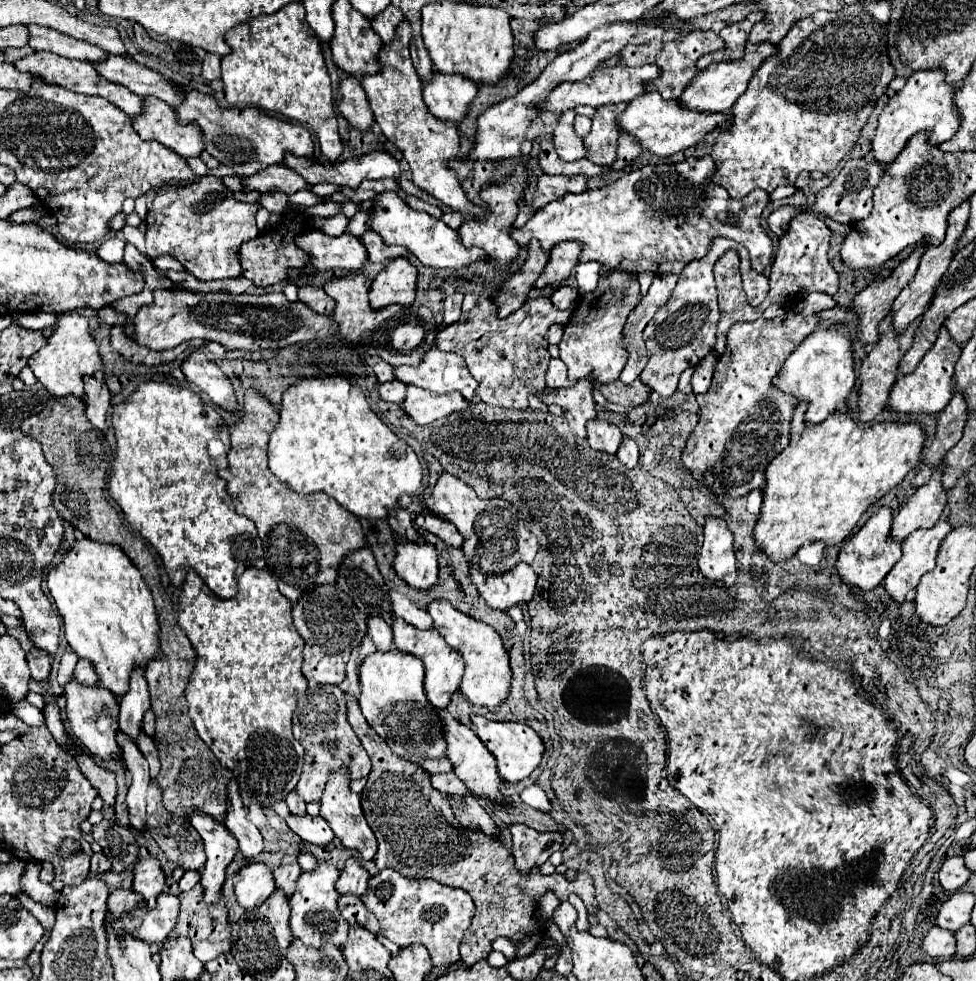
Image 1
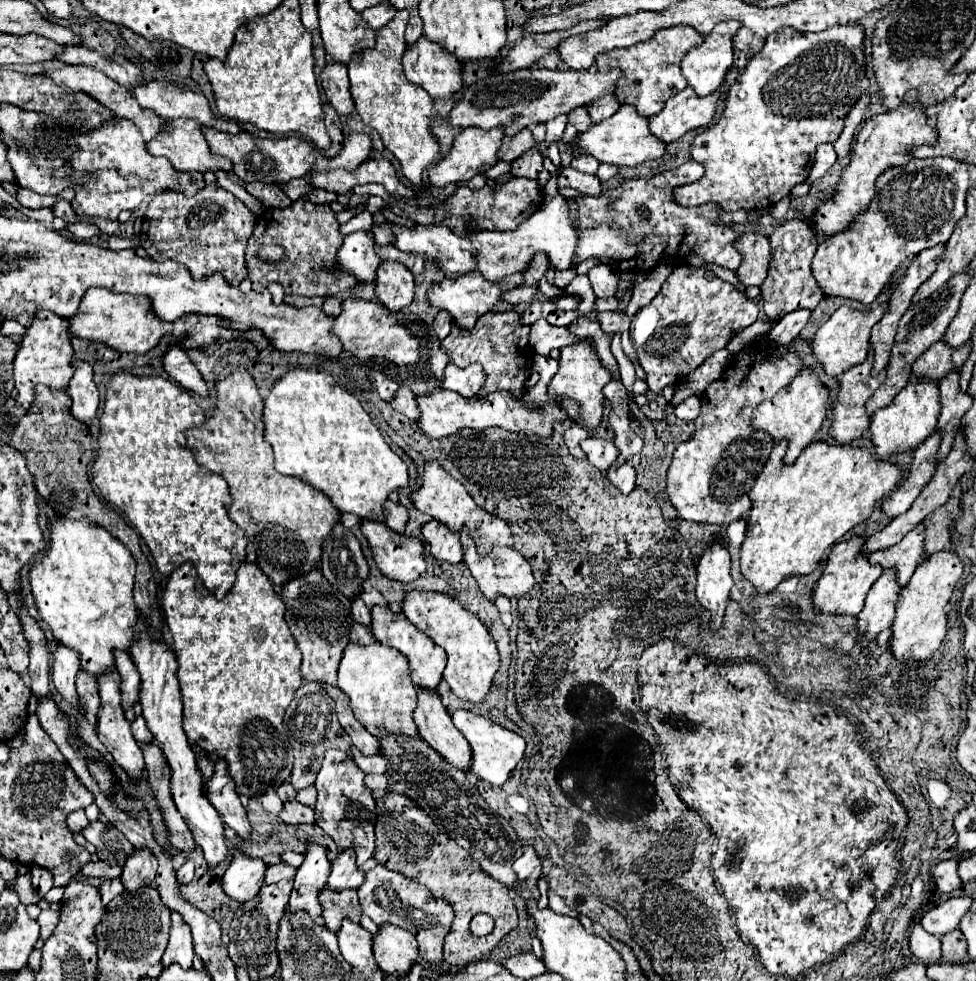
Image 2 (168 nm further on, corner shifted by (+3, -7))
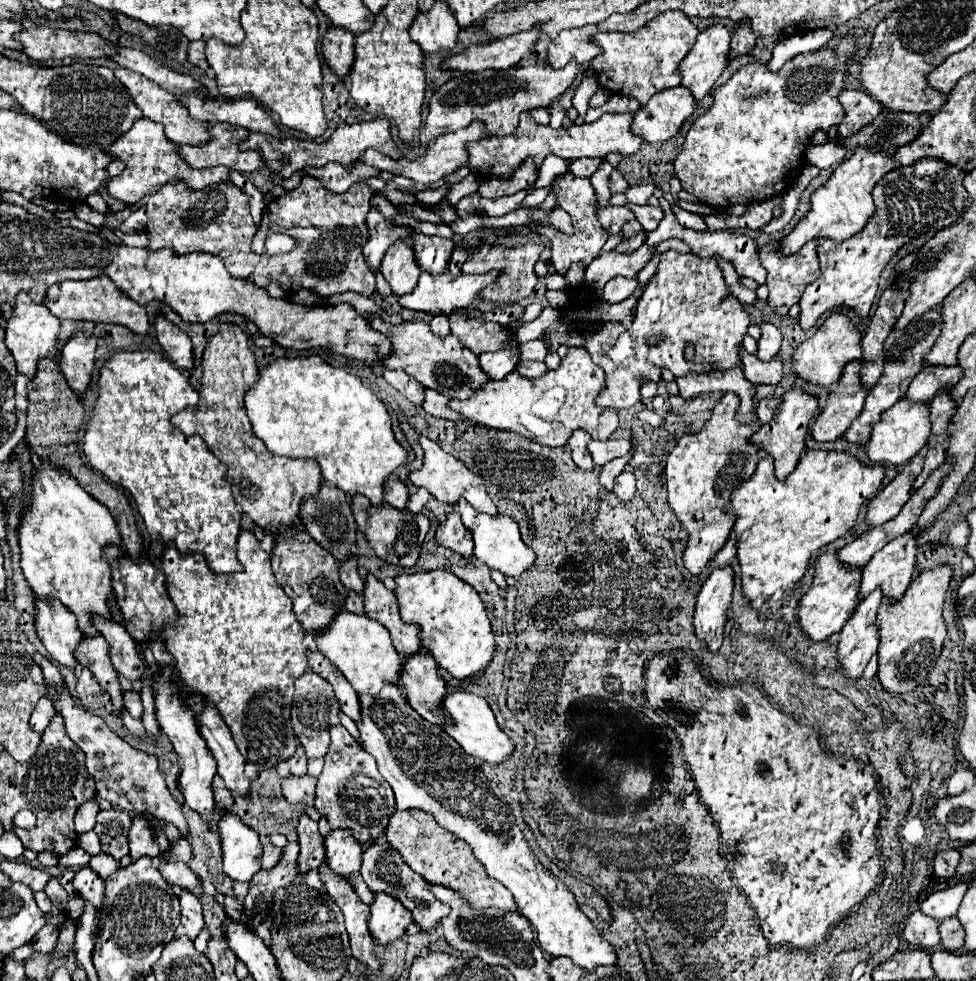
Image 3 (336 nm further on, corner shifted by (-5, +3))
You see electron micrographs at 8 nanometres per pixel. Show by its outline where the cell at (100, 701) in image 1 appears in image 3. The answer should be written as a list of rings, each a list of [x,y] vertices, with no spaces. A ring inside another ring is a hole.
[[[36,600],[36,630],[46,646],[52,660],[58,664],[74,670],[78,666],[74,650],[82,642],[82,632],[78,630],[76,616],[68,612],[58,600],[52,600],[50,604]]]

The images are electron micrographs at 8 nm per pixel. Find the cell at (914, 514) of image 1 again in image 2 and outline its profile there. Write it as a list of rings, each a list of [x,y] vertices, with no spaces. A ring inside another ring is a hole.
[[[916,526],[902,538],[902,542],[890,546],[888,550],[872,552],[868,556],[868,562],[878,564],[884,570],[894,568],[898,586],[904,588],[910,576],[914,574],[916,566],[922,562],[922,556],[924,556],[924,526]]]

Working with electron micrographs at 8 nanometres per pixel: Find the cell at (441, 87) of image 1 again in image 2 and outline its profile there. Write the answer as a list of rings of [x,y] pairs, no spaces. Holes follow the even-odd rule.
[[[418,38],[412,46],[406,46],[402,56],[406,78],[422,86],[432,98],[450,98],[462,88],[460,62],[452,54],[444,54],[436,42]]]

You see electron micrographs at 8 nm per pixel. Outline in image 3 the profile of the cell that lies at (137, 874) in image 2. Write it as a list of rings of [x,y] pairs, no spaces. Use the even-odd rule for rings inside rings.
[[[142,816],[132,818],[132,828],[130,828],[128,840],[130,840],[132,862],[136,862],[142,856],[150,856],[150,858],[160,856],[160,846],[156,842],[156,834],[154,834],[152,826]]]

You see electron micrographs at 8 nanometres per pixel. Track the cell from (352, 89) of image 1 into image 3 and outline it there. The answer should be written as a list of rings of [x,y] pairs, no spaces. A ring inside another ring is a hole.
[[[330,28],[322,38],[322,54],[332,72],[340,80],[346,80],[354,64],[354,36],[340,32],[340,28]]]

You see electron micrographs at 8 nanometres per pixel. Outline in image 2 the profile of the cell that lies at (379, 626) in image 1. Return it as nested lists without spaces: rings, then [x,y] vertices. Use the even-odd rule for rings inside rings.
[[[362,598],[352,600],[352,618],[354,618],[356,622],[362,622],[362,624],[370,626],[370,612],[368,612],[366,604],[362,602]]]

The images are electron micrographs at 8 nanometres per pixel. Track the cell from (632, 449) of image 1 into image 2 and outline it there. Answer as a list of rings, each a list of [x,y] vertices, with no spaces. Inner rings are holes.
[[[626,462],[624,466],[620,468],[610,468],[608,470],[608,480],[622,492],[622,494],[630,494],[634,490],[634,480],[636,480],[636,474],[634,474],[634,468],[630,462]]]

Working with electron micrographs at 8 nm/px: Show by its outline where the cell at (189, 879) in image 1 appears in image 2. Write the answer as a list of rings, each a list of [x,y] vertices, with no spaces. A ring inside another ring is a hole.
[[[186,860],[178,870],[176,870],[176,878],[180,884],[190,884],[194,876],[194,862],[192,860]]]

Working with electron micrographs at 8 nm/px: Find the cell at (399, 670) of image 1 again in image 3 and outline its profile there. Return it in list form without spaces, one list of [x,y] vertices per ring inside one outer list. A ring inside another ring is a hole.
[[[342,610],[336,624],[332,624],[332,628],[328,628],[328,632],[324,632],[324,636],[314,642],[320,652],[344,674],[344,678],[358,694],[376,696],[386,684],[400,686],[400,672],[404,660],[396,652],[390,632],[368,616],[356,616],[348,610]]]

